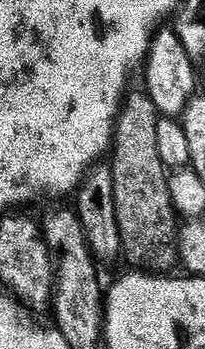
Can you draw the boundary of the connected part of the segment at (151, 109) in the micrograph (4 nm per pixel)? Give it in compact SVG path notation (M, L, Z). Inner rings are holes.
M131 92L123 102L123 107L115 122L114 141L112 144L112 161L110 171L113 181L113 200L115 202L116 223L120 230L123 260L127 260L131 268L152 273L170 273L179 264L178 215L174 209L169 193L168 171L160 161L157 148L156 125L160 116L155 103L145 92Z

